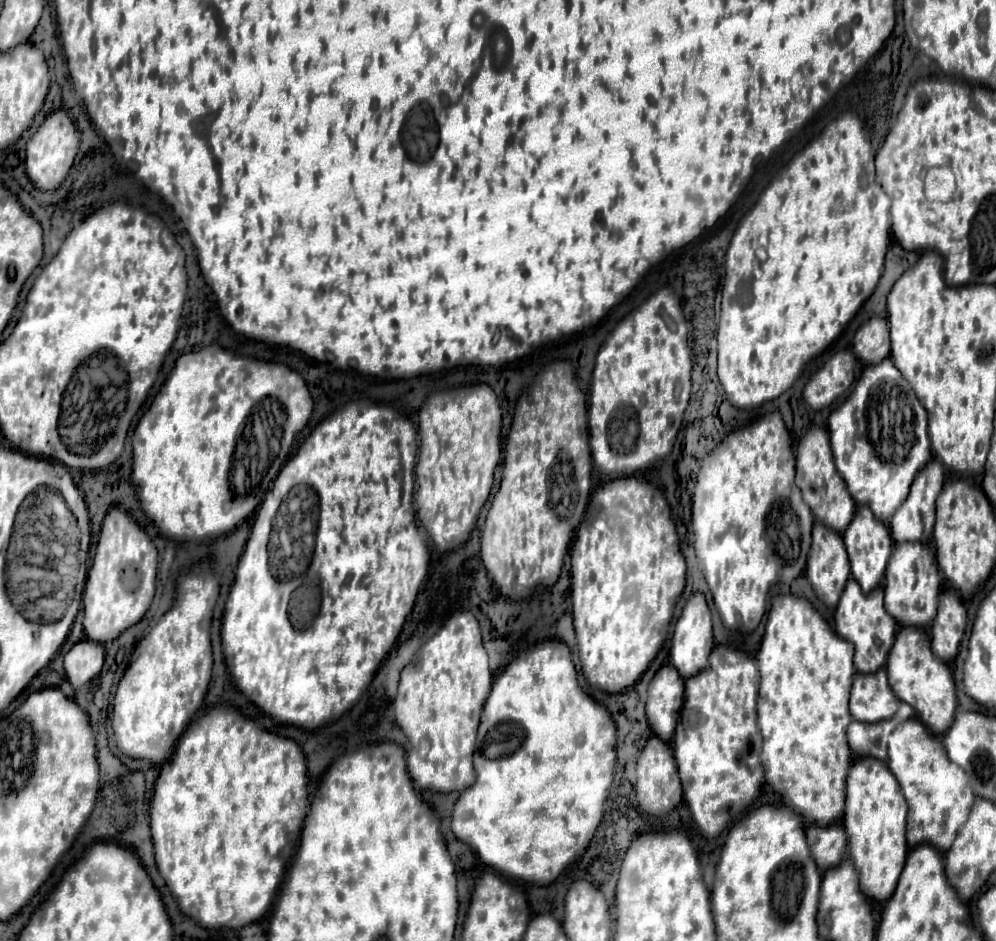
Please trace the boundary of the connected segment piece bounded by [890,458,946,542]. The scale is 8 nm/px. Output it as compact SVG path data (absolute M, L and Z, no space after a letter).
M932 458L918 474L916 480L912 482L912 492L908 492L908 500L904 500L904 504L900 504L900 508L896 510L894 518L890 520L890 532L892 538L896 542L930 542L932 538L932 530L934 530L934 510L936 510L936 498L944 486L944 464L940 464L940 460Z

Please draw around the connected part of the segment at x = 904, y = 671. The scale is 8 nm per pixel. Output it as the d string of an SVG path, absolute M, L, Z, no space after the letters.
M900 628L892 652L888 654L886 672L894 694L916 710L920 722L926 724L934 736L944 734L950 728L958 708L956 684L948 664L932 652L930 638L926 632L916 632L916 628Z

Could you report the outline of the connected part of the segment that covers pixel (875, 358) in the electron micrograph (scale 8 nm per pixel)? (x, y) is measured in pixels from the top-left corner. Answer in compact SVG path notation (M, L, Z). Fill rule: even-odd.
M872 316L854 336L854 354L862 364L876 364L890 354L890 332L886 316Z

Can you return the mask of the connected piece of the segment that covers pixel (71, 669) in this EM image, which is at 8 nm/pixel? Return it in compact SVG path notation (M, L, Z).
M88 638L76 642L64 656L66 676L76 688L90 682L102 670L102 664L104 664L102 644Z

